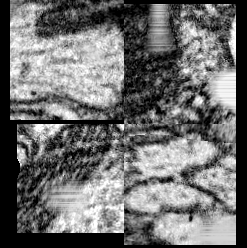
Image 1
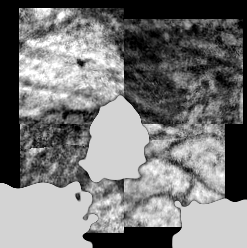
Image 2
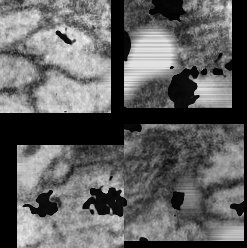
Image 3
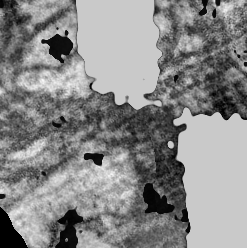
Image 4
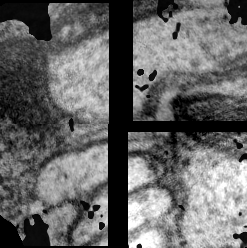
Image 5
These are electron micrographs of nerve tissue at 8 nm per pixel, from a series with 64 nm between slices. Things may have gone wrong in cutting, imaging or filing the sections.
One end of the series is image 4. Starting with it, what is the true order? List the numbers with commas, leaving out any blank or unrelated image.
4, 3, 2, 1, 5

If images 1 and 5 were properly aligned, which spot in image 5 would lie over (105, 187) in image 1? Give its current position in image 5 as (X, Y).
(216, 167)

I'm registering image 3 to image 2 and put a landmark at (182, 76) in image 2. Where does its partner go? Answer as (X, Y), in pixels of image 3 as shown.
(186, 36)

